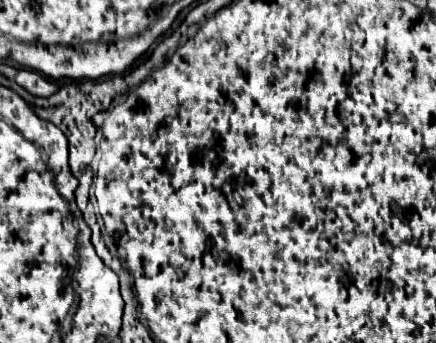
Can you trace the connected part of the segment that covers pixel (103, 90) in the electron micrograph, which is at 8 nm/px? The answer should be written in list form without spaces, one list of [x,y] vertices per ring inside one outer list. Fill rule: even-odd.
[[[73,81],[63,85],[55,95],[51,97],[33,97],[29,95],[25,89],[21,89],[21,97],[31,105],[31,109],[41,117],[41,119],[49,119],[51,123],[55,123],[65,137],[69,139],[69,165],[71,165],[71,173],[79,179],[79,187],[81,183],[93,183],[93,159],[95,159],[95,135],[97,135],[97,125],[93,123],[93,117],[101,111],[107,111],[111,107],[111,99],[113,95],[119,91],[119,85],[115,85],[115,81]]]

